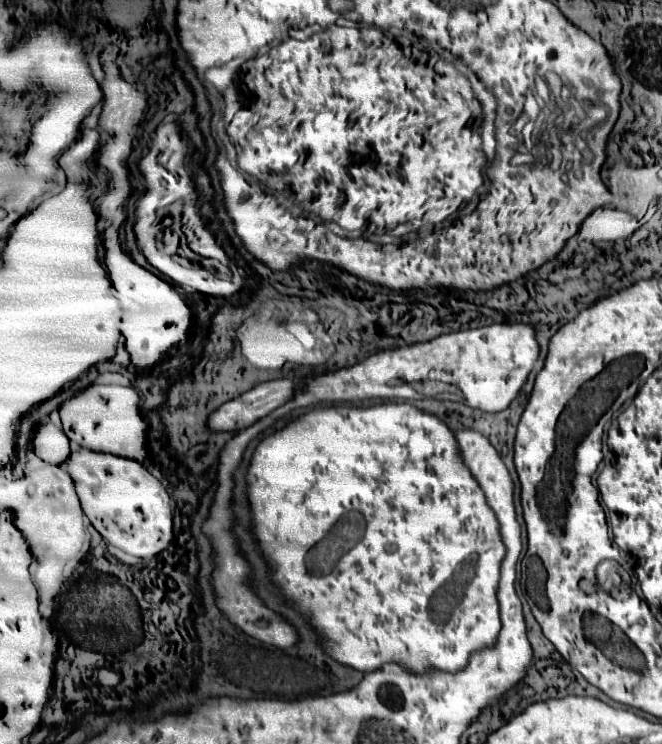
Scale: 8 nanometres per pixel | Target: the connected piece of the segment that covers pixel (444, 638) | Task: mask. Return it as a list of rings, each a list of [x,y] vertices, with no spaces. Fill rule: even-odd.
[[[383,403],[365,409],[355,409],[354,406],[320,406],[310,409],[301,419],[295,419],[285,429],[277,431],[273,437],[267,437],[259,443],[251,469],[249,469],[249,501],[253,509],[255,535],[261,543],[261,549],[269,563],[275,567],[273,579],[283,585],[283,591],[289,593],[305,613],[309,613],[313,627],[317,627],[323,635],[325,651],[339,663],[349,665],[357,671],[369,673],[379,669],[383,663],[397,661],[405,665],[409,671],[425,671],[429,667],[443,671],[459,671],[467,663],[467,655],[481,647],[493,645],[495,637],[501,629],[499,621],[499,603],[497,603],[497,581],[499,581],[499,563],[505,555],[505,547],[499,537],[499,523],[493,511],[487,507],[483,491],[471,477],[469,469],[463,465],[459,457],[459,449],[455,443],[453,431],[435,415],[423,413],[407,403]],[[351,509],[359,509],[365,515],[367,529],[361,543],[357,543],[351,551],[341,555],[337,565],[329,575],[311,575],[305,567],[307,551],[321,541],[329,529],[339,521],[339,517]]]

